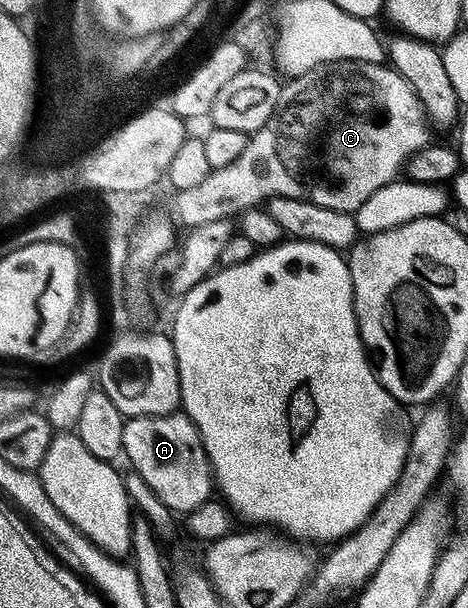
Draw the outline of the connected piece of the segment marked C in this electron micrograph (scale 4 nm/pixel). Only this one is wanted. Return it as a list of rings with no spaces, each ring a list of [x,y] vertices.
[[[358,61],[335,62],[332,65],[322,66],[320,69],[311,70],[305,75],[300,75],[298,78],[288,79],[288,81],[282,85],[279,104],[275,108],[271,120],[267,120],[267,124],[263,124],[263,128],[259,128],[254,132],[249,139],[247,148],[243,148],[243,153],[239,156],[239,160],[227,164],[227,168],[219,168],[218,170],[210,169],[206,179],[201,181],[200,184],[195,184],[195,188],[176,191],[176,193],[172,195],[174,198],[173,203],[169,206],[170,215],[168,214],[168,217],[172,219],[178,227],[185,226],[184,228],[192,228],[194,226],[202,226],[203,224],[211,224],[211,220],[229,220],[234,216],[240,216],[244,214],[246,210],[260,207],[270,198],[294,197],[294,195],[313,202],[316,205],[322,205],[323,208],[353,214],[373,192],[378,191],[379,188],[393,181],[402,173],[403,167],[408,163],[409,157],[412,156],[412,154],[419,152],[424,146],[430,145],[431,138],[429,138],[429,130],[431,131],[431,123],[425,116],[425,109],[419,100],[419,96],[411,88],[411,84],[407,84],[405,77],[402,76],[398,70],[394,70],[392,65],[363,63]]]

